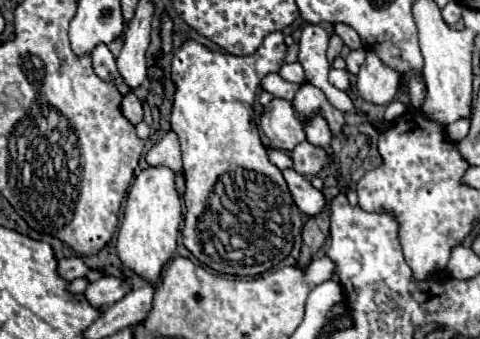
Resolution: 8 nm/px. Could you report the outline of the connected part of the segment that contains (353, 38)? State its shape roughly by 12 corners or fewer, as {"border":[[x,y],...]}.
{"border":[[335,23],[339,35],[349,49],[363,49],[359,35],[345,23]]}

